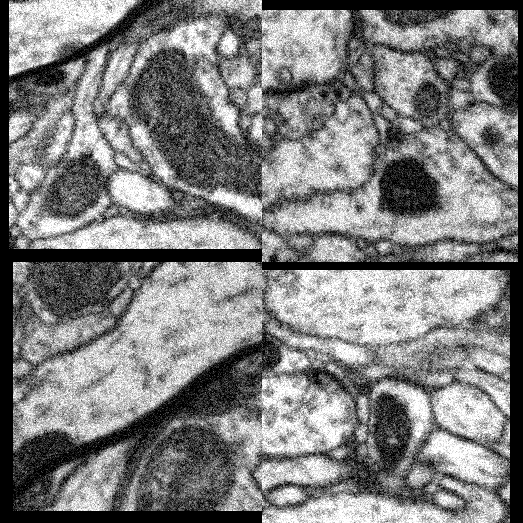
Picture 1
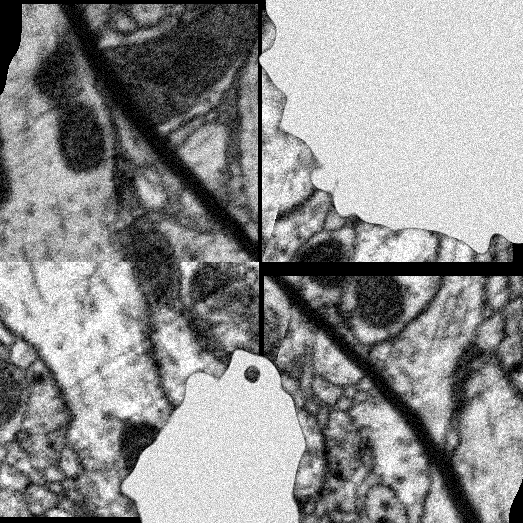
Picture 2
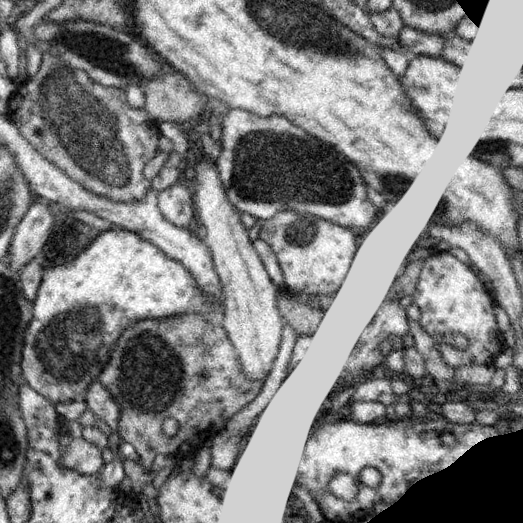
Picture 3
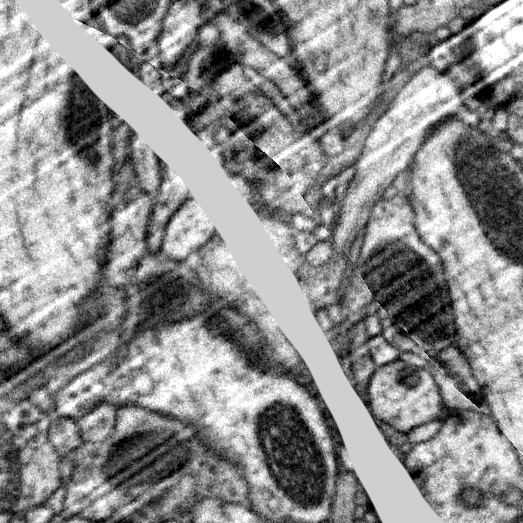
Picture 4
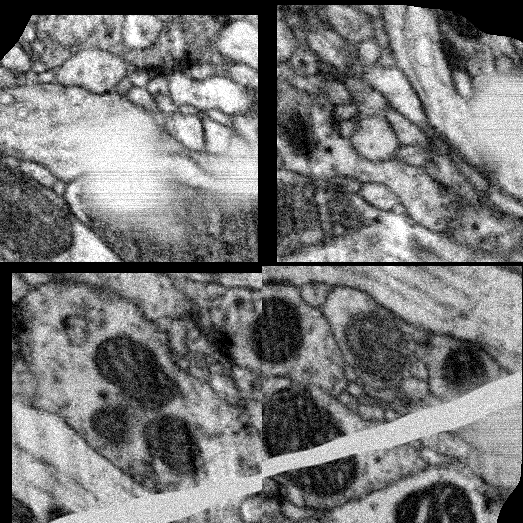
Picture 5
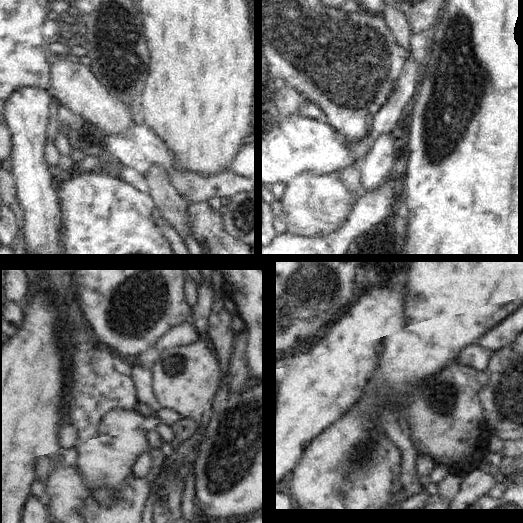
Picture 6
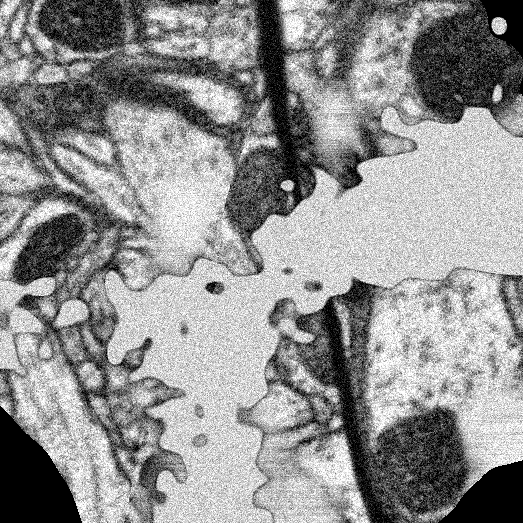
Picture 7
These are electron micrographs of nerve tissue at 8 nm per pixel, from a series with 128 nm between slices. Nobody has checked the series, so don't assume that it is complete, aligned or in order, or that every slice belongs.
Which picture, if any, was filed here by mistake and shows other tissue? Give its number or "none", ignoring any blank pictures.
5

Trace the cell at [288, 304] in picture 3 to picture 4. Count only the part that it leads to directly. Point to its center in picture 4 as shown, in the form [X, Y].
[344, 505]

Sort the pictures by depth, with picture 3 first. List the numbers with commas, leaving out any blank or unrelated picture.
3, 4, 6, 2, 1, 7

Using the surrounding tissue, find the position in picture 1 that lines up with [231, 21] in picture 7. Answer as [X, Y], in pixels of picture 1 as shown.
[208, 149]

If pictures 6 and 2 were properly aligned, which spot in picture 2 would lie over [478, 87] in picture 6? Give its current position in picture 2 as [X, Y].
[46, 82]

